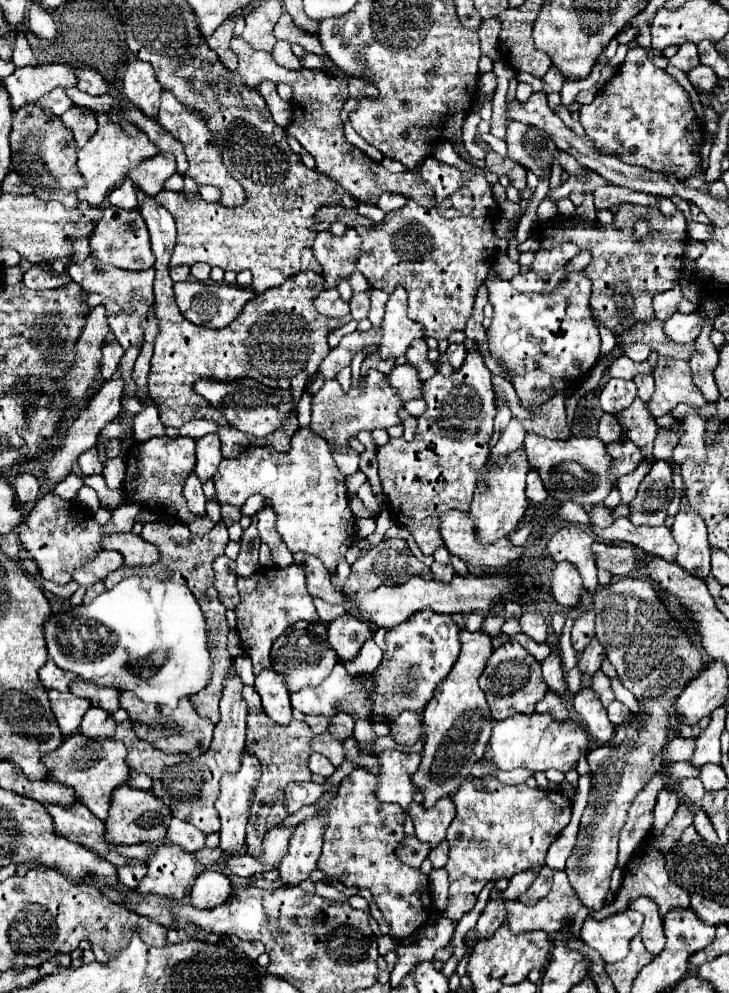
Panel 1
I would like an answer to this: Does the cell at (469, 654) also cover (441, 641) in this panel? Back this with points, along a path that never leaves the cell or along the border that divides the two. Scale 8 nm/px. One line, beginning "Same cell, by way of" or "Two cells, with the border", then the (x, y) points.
Two cells, with the border (432, 697), (438, 685), (445, 681), (447, 674), (450, 673), (456, 659), (458, 659), (461, 649), (459, 640), (461, 629)

